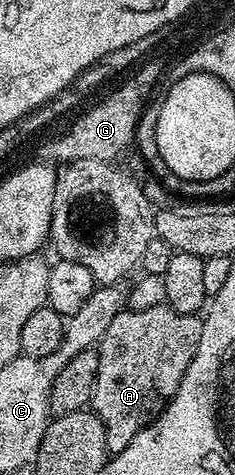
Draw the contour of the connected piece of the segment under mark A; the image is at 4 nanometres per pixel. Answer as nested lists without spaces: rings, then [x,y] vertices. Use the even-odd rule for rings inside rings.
[[[165,303],[152,306],[152,310],[124,310],[112,318],[108,330],[104,330],[104,338],[99,340],[96,351],[100,358],[100,370],[96,374],[96,386],[92,390],[89,407],[104,422],[104,438],[106,451],[113,454],[124,450],[140,430],[144,430],[154,422],[166,409],[166,403],[174,397],[192,358],[196,354],[196,346],[200,346],[203,317],[198,314],[180,314]]]

